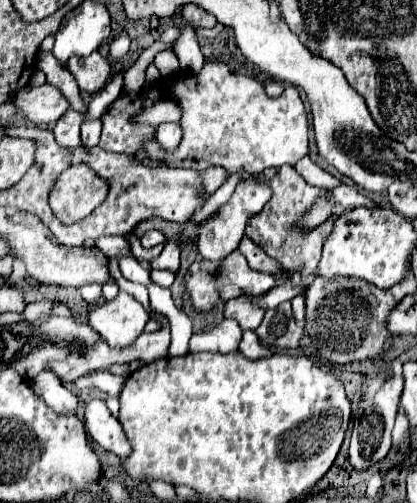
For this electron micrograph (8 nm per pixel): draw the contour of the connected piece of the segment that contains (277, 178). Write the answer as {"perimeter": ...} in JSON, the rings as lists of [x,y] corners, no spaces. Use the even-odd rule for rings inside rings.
{"perimeter":[[[283,166],[281,170],[269,174],[269,176],[261,174],[261,178],[257,178],[257,182],[269,182],[269,188],[273,190],[273,198],[265,204],[265,210],[261,210],[261,214],[255,214],[255,218],[249,220],[249,226],[245,228],[245,236],[249,236],[253,242],[257,242],[271,258],[281,262],[281,266],[287,268],[291,274],[295,274],[295,272],[301,274],[303,282],[305,282],[305,278],[313,278],[313,274],[317,270],[317,262],[321,260],[323,242],[325,242],[325,238],[329,238],[329,230],[333,230],[333,218],[337,218],[337,216],[331,214],[321,226],[317,226],[309,232],[303,230],[301,222],[309,214],[309,208],[313,206],[313,202],[319,196],[329,194],[329,190],[311,186],[309,182],[303,180],[303,176],[299,176],[295,172],[293,166]]]}

